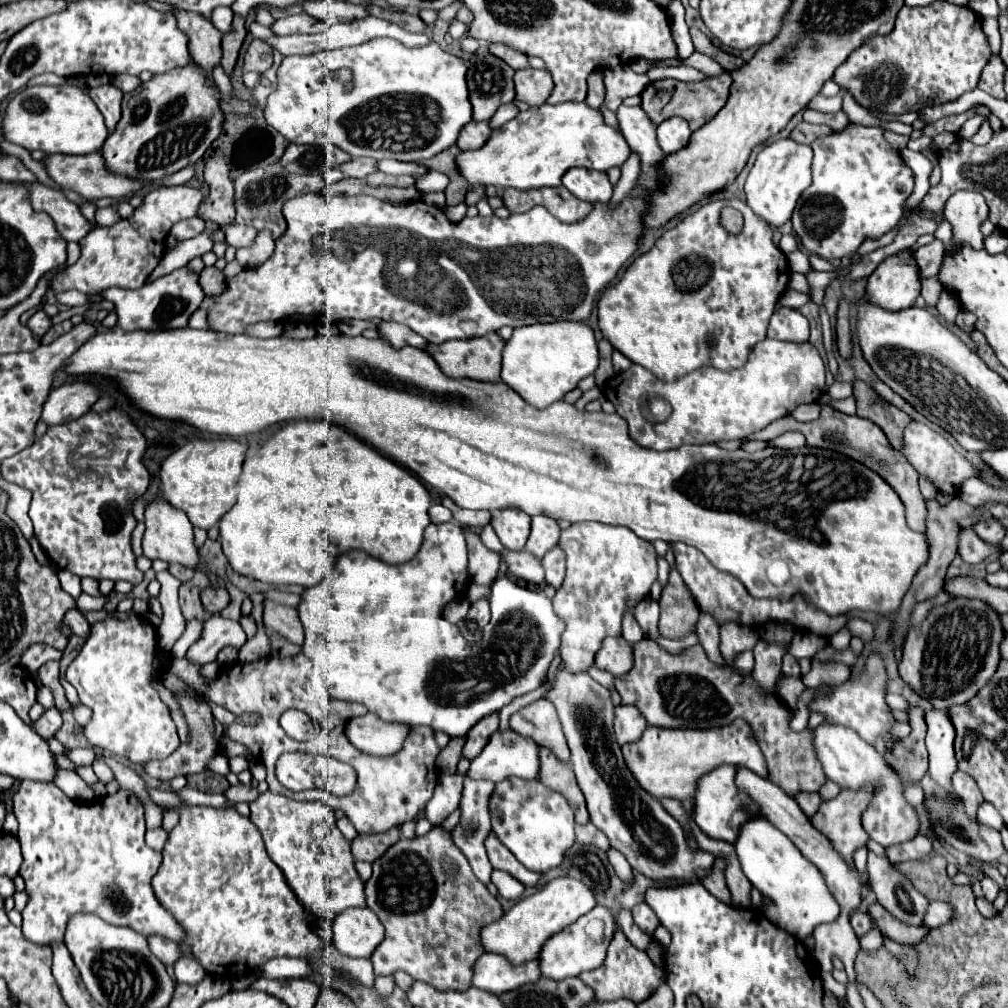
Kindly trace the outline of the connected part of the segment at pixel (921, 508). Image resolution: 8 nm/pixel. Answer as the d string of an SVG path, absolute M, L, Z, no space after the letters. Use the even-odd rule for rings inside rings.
M824 403L820 407L822 407L820 417L816 421L810 421L810 423L798 423L798 421L786 417L784 419L786 429L802 431L808 447L840 451L842 455L846 455L858 463L864 463L874 473L878 473L882 479L886 479L886 483L890 483L890 487L898 493L898 497L902 497L902 503L906 507L906 521L908 521L910 529L924 533L926 531L926 501L918 489L916 469L896 449L892 449L886 435L880 431L880 427L876 423L870 423L868 419L862 419L858 415L854 415L854 417L844 415L844 413L832 409L830 405L824 405Z

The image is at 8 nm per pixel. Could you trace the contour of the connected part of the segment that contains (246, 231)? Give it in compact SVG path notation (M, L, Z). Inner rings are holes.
M228 225L224 229L224 235L226 235L226 243L238 249L238 247L250 247L254 243L258 231L248 225Z

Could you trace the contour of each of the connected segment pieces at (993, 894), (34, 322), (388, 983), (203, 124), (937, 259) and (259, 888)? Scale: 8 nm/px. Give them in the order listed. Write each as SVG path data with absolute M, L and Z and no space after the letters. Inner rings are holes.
M984 877L984 879L982 879L982 891L984 891L984 897L986 897L990 903L994 903L994 899L996 899L998 893L1000 893L998 885L996 885L990 877Z
M38 311L38 313L34 313L30 319L28 319L28 323L26 323L28 327L30 327L30 331L32 331L32 335L34 335L34 339L42 339L42 335L52 327L52 319L44 313L44 311Z
M376 977L374 987L376 987L376 991L378 991L380 995L390 995L390 993L394 991L396 983L394 983L394 977Z
M188 63L186 67L178 67L176 71L154 75L150 81L142 83L136 89L140 91L124 95L122 119L118 121L116 131L108 135L102 147L102 155L106 159L108 171L122 173L132 179L142 179L146 183L154 183L202 159L204 153L210 149L210 145L222 133L224 113L220 107L220 91L214 85L214 81L196 63Z
M936 239L930 245L924 245L924 247L920 247L914 253L914 257L916 257L918 265L920 265L920 275L922 277L934 277L934 275L938 275L938 267L942 267L942 253L944 251L946 249L944 249L942 241Z
M180 807L178 813L180 821L168 835L162 851L164 861L152 887L158 901L188 931L186 945L190 945L210 975L226 975L240 967L258 967L274 957L318 957L318 951L328 947L310 931L306 911L286 885L282 871L266 855L262 837L248 817L242 817L234 807Z

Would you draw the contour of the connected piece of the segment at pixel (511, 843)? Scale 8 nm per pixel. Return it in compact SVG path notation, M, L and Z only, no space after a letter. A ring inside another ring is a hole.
M510 777L496 783L490 795L490 821L500 843L506 845L526 869L536 873L558 867L564 861L564 853L574 845L574 813L570 805L560 793L536 779Z

